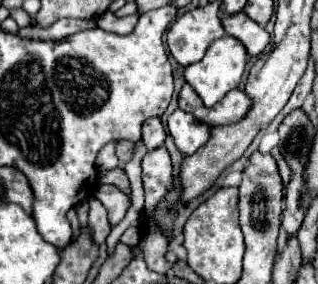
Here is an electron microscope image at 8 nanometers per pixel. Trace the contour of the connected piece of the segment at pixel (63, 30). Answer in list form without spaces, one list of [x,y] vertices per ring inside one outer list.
[[[60,19],[56,21],[52,27],[48,29],[32,29],[32,27],[24,27],[18,29],[18,35],[22,39],[36,39],[36,41],[62,41],[78,31],[84,29],[94,29],[96,23],[94,21],[78,21],[78,19]]]

